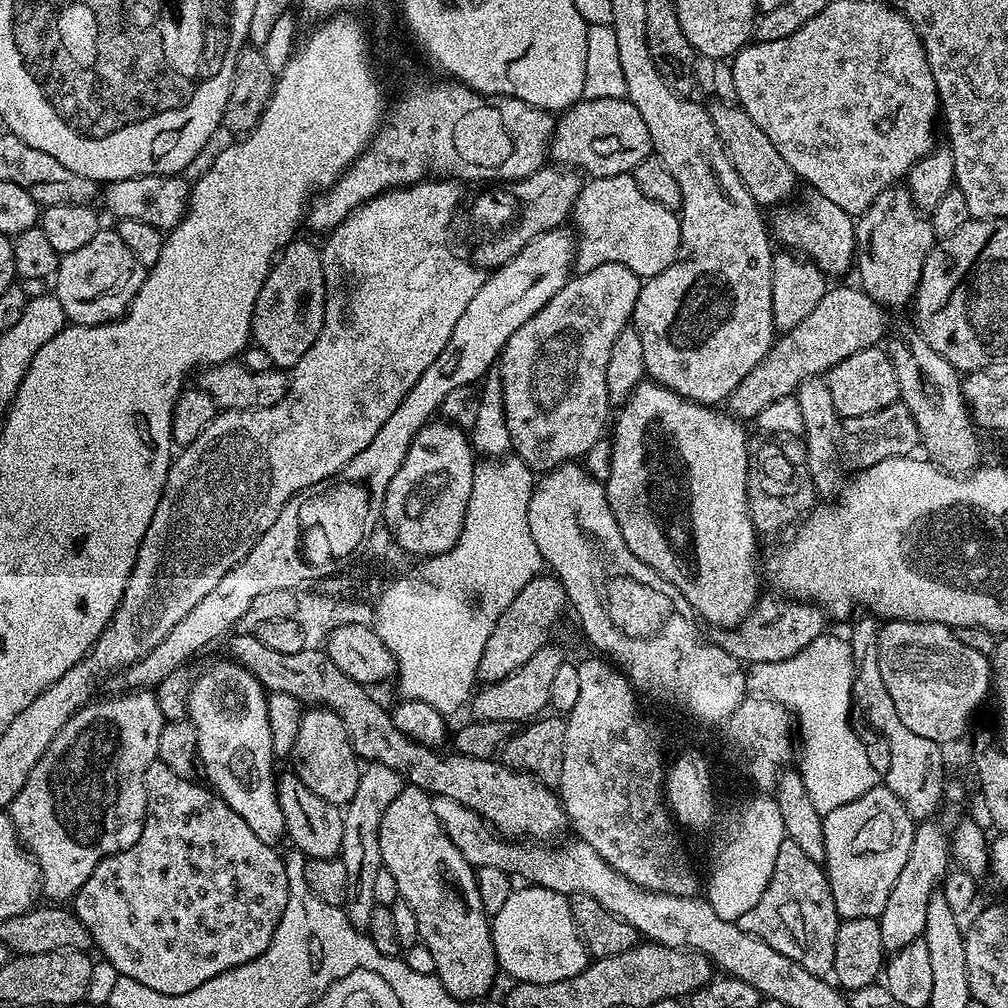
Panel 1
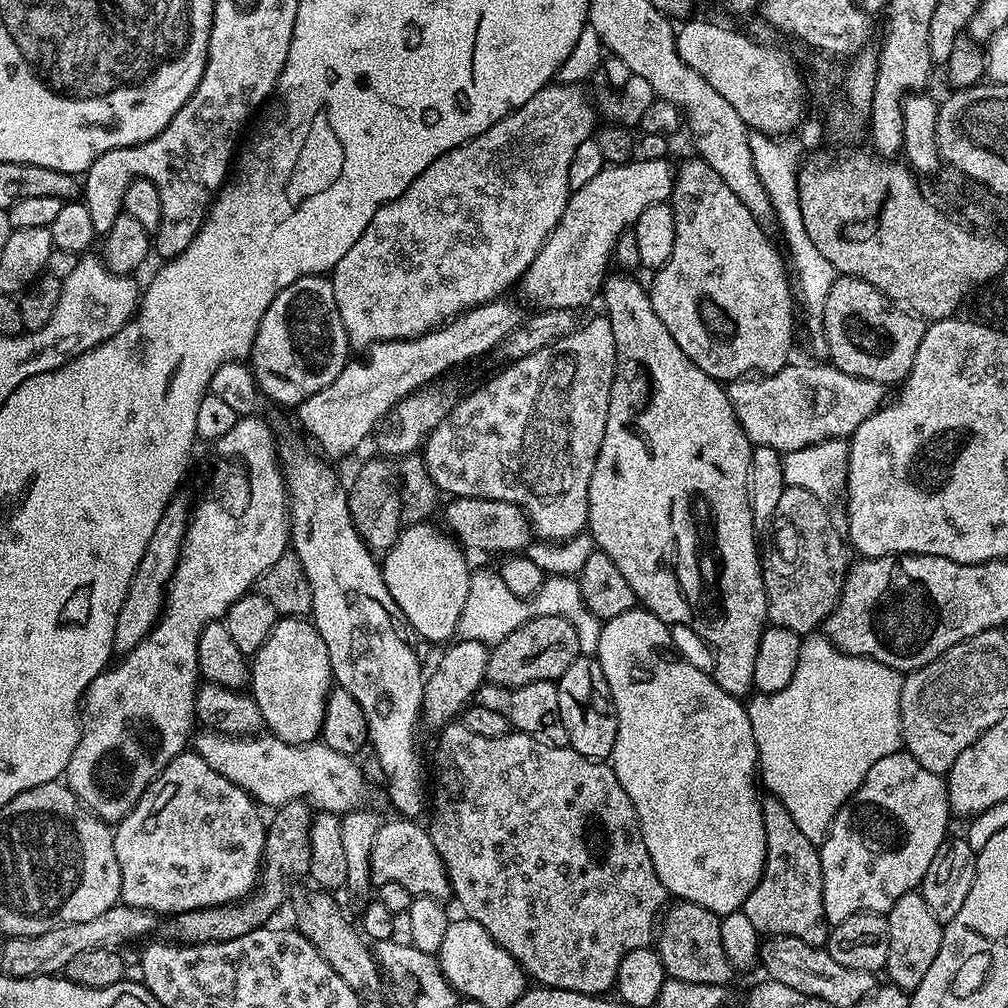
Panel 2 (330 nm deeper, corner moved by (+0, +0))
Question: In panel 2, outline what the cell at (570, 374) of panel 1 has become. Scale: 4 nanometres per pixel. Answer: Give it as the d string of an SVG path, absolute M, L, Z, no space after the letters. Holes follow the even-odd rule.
M599 314L589 324L581 323L566 338L558 338L550 346L538 350L521 360L511 361L489 384L476 388L472 396L457 399L456 405L442 418L442 422L432 435L422 445L424 465L430 478L436 483L441 493L449 492L448 496L476 499L500 499L502 502L513 503L523 509L524 515L531 525L533 533L544 542L565 542L572 536L577 536L585 531L588 522L588 495L590 494L590 474L594 474L594 462L600 453L602 438L606 434L606 414L610 410L610 390L616 373L616 343L614 330L610 330L607 315Z

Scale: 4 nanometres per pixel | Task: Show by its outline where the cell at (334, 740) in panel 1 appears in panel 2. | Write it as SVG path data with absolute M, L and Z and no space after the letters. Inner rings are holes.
M299 616L277 619L274 630L270 630L270 638L266 638L264 645L250 660L250 695L262 714L263 727L287 744L313 743L320 736L328 693L333 687L330 654L326 650L326 642L322 642L322 634L318 634L316 625L311 619Z

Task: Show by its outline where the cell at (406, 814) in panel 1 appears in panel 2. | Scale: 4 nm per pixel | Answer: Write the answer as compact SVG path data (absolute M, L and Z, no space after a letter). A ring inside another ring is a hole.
M457 639L455 642L449 643L444 649L446 650L441 654L436 669L427 673L424 682L422 724L425 729L428 727L439 730L445 724L455 721L486 682L489 645L477 640Z

